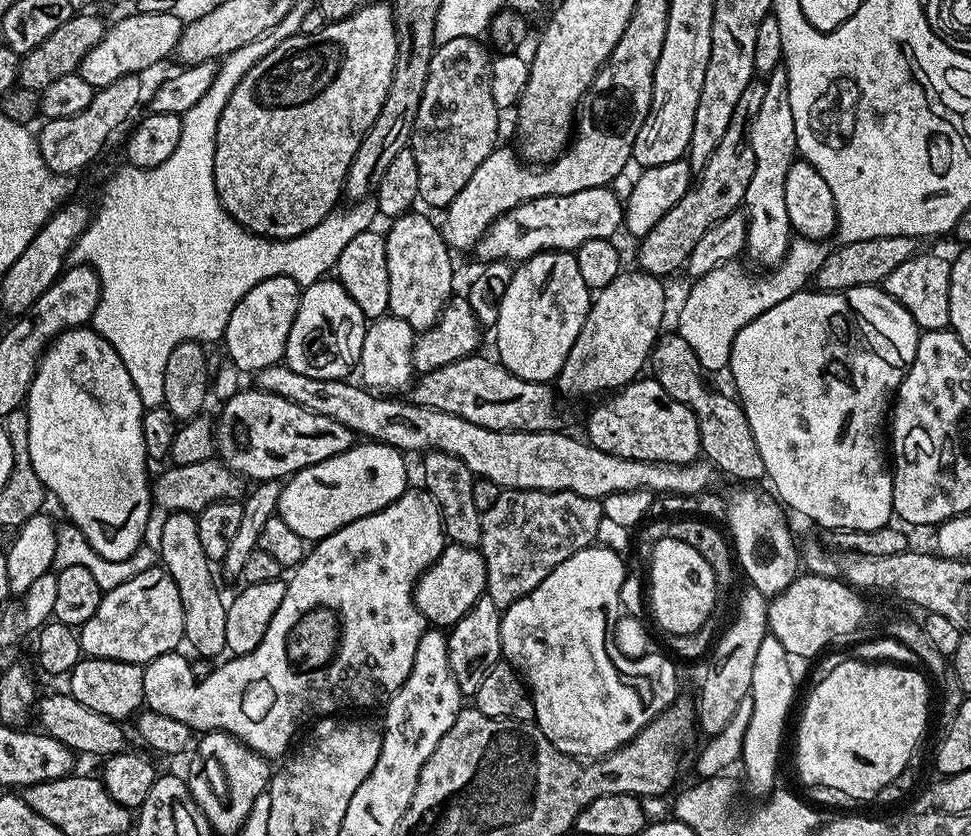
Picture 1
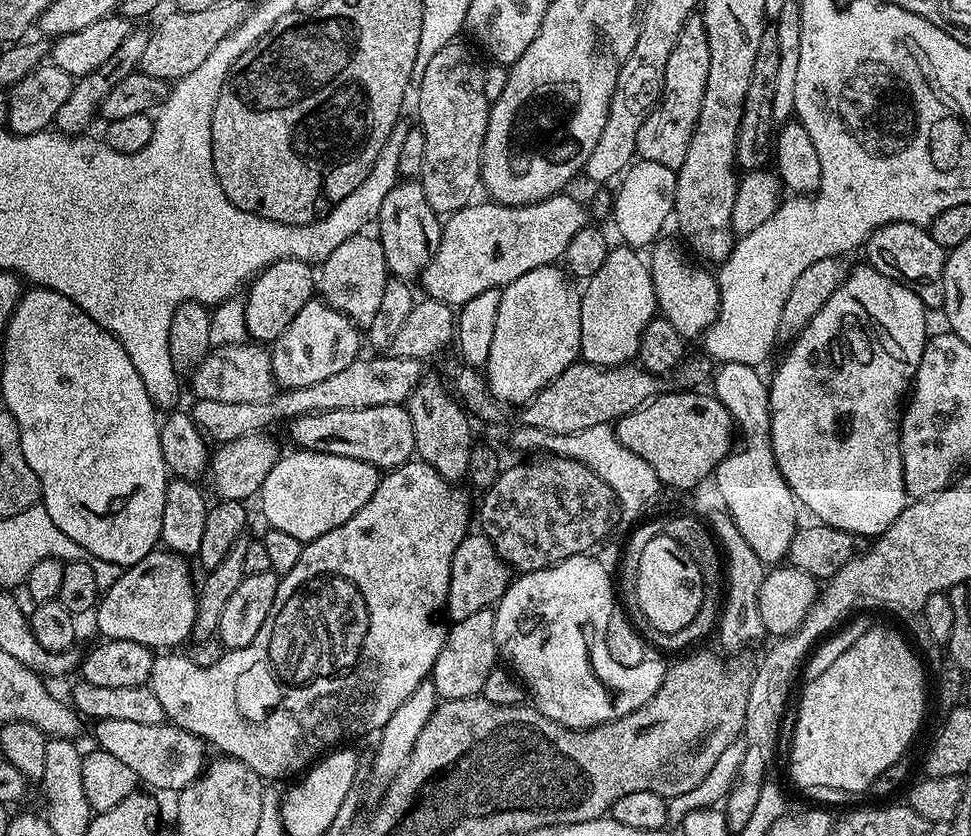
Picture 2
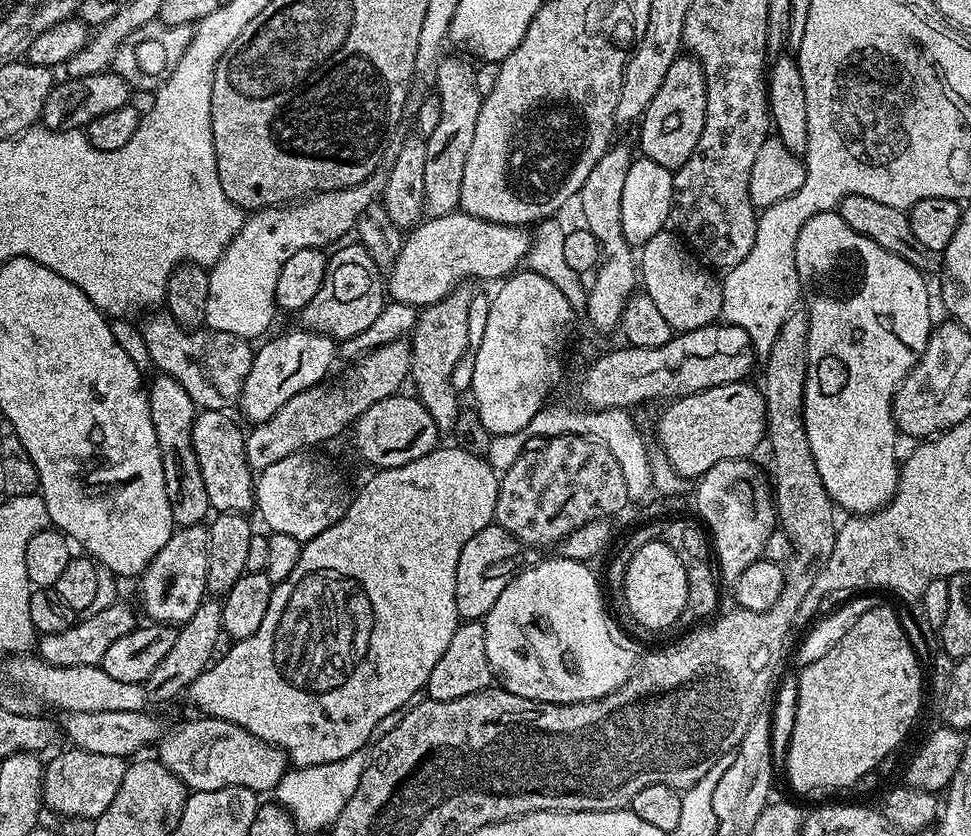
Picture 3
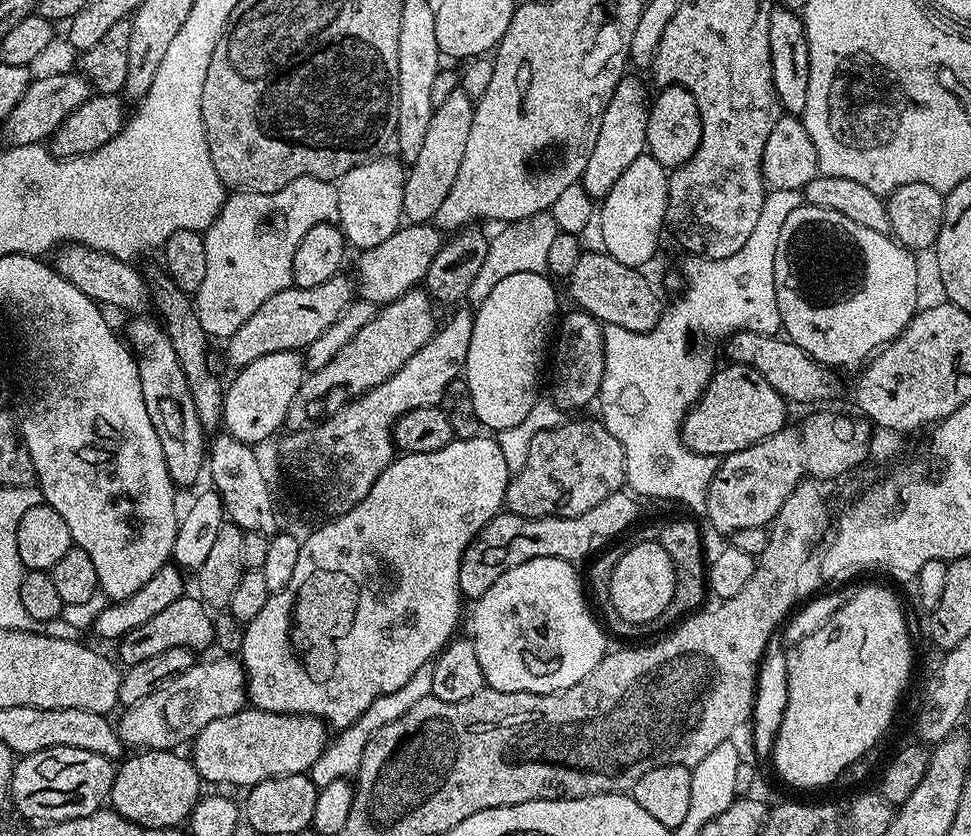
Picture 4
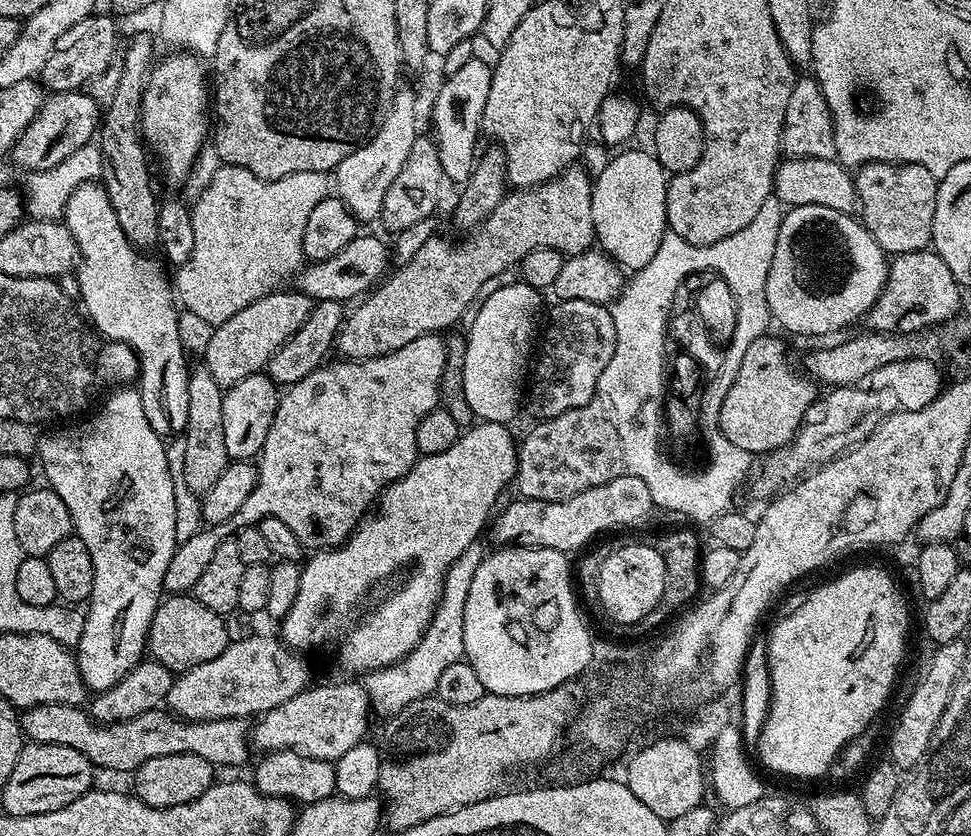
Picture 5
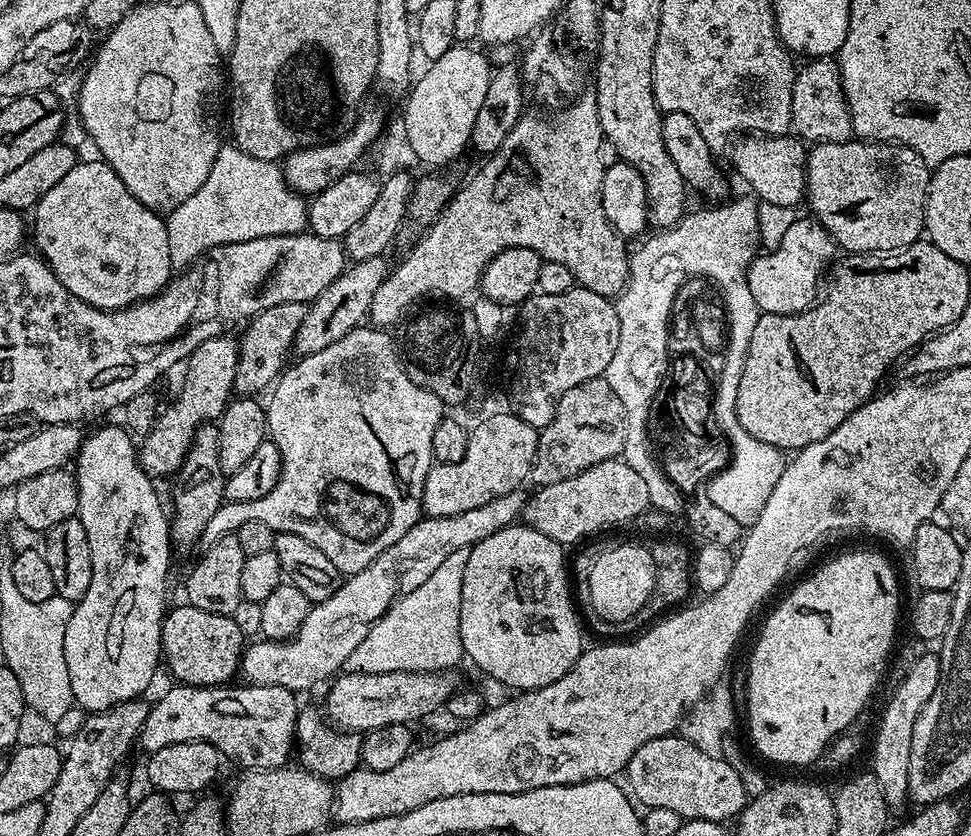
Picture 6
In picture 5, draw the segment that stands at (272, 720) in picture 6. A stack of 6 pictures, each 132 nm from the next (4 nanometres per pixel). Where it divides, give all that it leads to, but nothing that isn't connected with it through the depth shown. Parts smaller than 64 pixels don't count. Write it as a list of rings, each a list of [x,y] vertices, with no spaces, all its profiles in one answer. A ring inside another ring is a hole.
[[[40,704],[29,708],[22,716],[23,735],[34,744],[70,746],[82,754],[97,769],[109,768],[112,772],[135,773],[142,762],[162,758],[166,754],[198,754],[213,766],[225,764],[236,768],[248,760],[250,724],[243,716],[217,720],[182,720],[168,710],[151,708],[138,718],[116,723],[100,723],[83,707],[74,704]]]

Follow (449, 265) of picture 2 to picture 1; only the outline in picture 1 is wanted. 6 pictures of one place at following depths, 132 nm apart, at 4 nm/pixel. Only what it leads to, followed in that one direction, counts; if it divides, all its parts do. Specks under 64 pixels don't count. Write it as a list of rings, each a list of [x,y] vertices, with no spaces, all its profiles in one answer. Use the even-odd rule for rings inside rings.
[[[611,187],[595,188],[594,190],[578,190],[578,194],[539,196],[537,200],[528,200],[514,210],[505,212],[484,231],[483,238],[476,244],[474,255],[480,259],[480,262],[489,260],[523,262],[539,252],[573,251],[578,246],[582,246],[582,242],[590,242],[590,238],[612,240],[615,232],[621,231],[624,222],[624,206],[621,197],[616,197],[612,191]]]

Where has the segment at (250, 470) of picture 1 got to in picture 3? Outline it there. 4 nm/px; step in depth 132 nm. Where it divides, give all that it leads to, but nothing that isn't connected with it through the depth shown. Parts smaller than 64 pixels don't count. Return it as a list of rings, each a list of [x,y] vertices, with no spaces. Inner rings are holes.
[[[397,394],[390,398],[382,398],[382,402],[374,402],[370,410],[366,410],[356,423],[351,425],[352,444],[356,452],[373,469],[406,466],[406,462],[414,462],[434,451],[442,440],[442,433],[434,426],[434,418],[430,418],[430,410],[422,406],[415,395]]]

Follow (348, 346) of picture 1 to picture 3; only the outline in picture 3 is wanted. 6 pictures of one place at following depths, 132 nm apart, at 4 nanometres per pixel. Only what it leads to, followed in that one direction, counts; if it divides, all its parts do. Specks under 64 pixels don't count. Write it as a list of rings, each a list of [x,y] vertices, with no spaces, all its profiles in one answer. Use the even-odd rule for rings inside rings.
[[[299,331],[284,332],[255,349],[250,374],[246,374],[246,382],[238,401],[238,408],[244,411],[246,419],[252,420],[253,425],[261,424],[266,418],[282,410],[282,406],[286,406],[286,402],[290,402],[294,394],[316,388],[319,380],[331,370],[332,363],[337,363],[337,341],[331,336],[320,336],[316,332]]]

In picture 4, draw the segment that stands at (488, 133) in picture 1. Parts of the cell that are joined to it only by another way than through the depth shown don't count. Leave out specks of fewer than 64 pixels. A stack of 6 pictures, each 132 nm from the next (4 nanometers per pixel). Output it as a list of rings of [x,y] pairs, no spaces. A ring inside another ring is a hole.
[[[463,87],[456,88],[454,94],[446,98],[446,102],[433,107],[422,150],[404,177],[403,219],[408,224],[435,221],[438,206],[442,206],[446,194],[450,194],[450,186],[454,186],[454,177],[458,175],[462,154],[466,154],[466,137],[470,134],[473,107],[473,97],[469,96]]]

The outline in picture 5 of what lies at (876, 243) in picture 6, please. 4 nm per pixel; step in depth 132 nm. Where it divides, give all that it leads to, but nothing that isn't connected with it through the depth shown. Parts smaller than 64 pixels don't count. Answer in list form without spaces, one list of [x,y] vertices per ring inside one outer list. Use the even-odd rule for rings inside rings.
[[[861,164],[855,169],[858,216],[885,254],[923,252],[932,243],[938,177],[917,164]]]

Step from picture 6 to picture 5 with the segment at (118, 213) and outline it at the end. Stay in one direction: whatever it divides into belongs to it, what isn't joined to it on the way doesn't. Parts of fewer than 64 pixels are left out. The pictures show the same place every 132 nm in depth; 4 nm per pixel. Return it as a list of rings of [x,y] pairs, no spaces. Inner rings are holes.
[[[103,183],[78,186],[66,202],[62,223],[76,243],[78,267],[74,277],[80,287],[79,303],[82,308],[84,303],[83,311],[91,327],[105,341],[117,340],[136,351],[140,359],[138,391],[142,410],[146,410],[153,430],[161,438],[183,433],[186,410],[190,410],[190,363],[184,357],[184,340],[180,337],[177,294],[169,273],[164,273],[165,265],[129,242]]]

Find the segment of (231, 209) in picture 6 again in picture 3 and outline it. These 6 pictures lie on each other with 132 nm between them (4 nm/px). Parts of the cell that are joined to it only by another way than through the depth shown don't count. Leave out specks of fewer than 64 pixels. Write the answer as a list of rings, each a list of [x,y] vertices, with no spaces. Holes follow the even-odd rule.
[[[409,119],[400,120],[384,144],[375,171],[358,186],[319,192],[297,204],[253,211],[245,219],[242,230],[223,252],[222,258],[209,269],[210,289],[206,302],[205,325],[247,340],[254,340],[254,337],[264,333],[276,314],[278,277],[286,260],[302,249],[322,250],[332,243],[335,245],[340,242],[340,238],[355,229],[361,214],[383,199],[390,171],[394,170],[398,154],[413,132]]]

